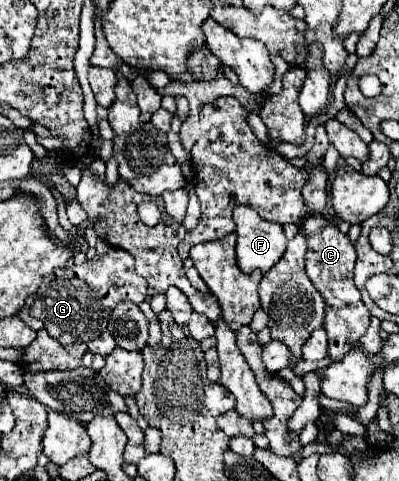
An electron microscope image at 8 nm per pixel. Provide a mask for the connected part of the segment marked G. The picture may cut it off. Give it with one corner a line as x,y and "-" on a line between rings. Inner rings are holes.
110,248
104,256
44,276
30,314
40,318
48,334
60,344
88,342
106,330
108,316
118,302
128,300
139,305
147,296
147,282
136,274
134,258
120,248

